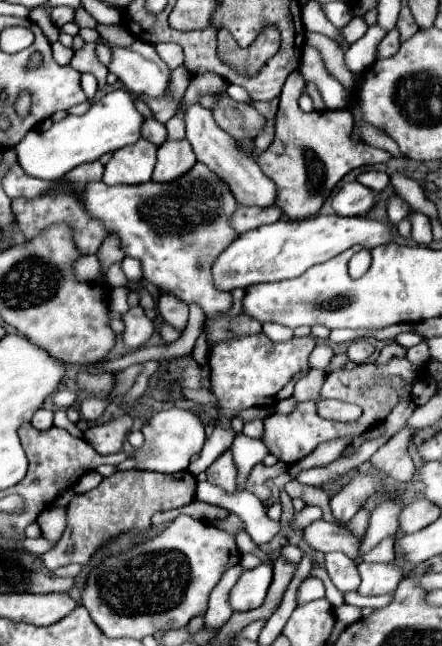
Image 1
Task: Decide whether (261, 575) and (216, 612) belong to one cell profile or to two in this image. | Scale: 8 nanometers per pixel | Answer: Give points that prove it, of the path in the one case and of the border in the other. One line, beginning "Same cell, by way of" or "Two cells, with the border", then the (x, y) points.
Two cells, with the border (234, 612), (229, 605), (228, 596), (244, 570)

